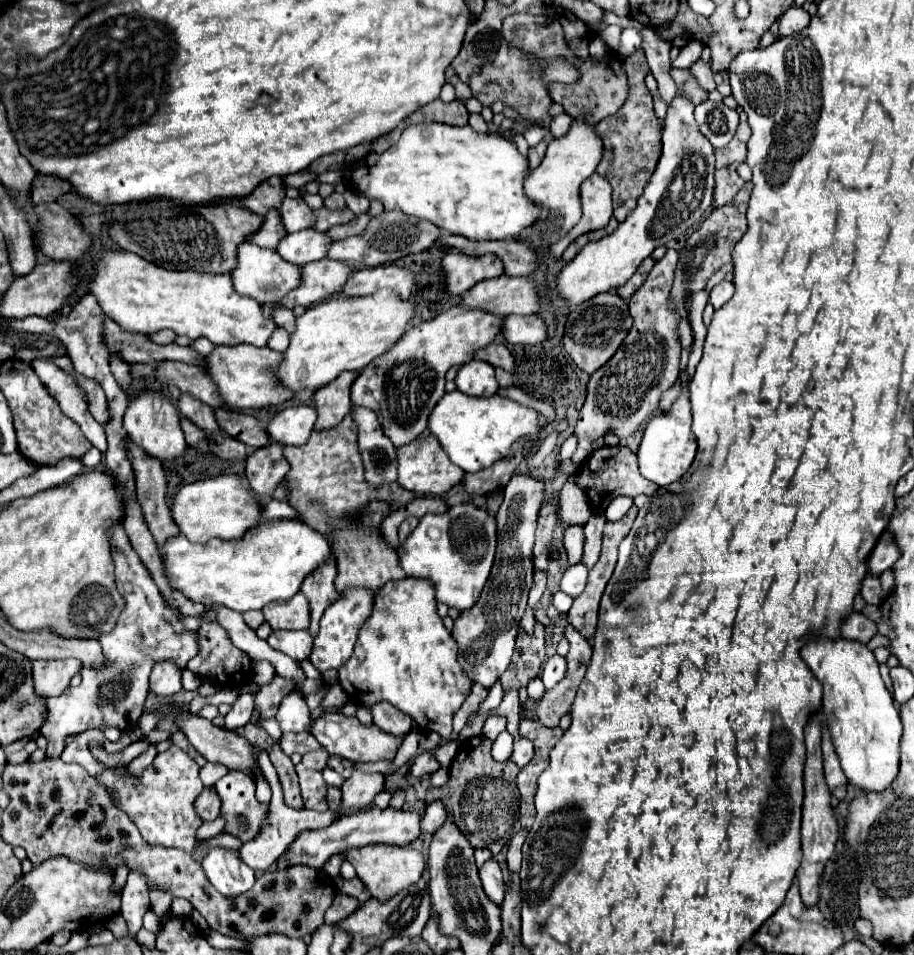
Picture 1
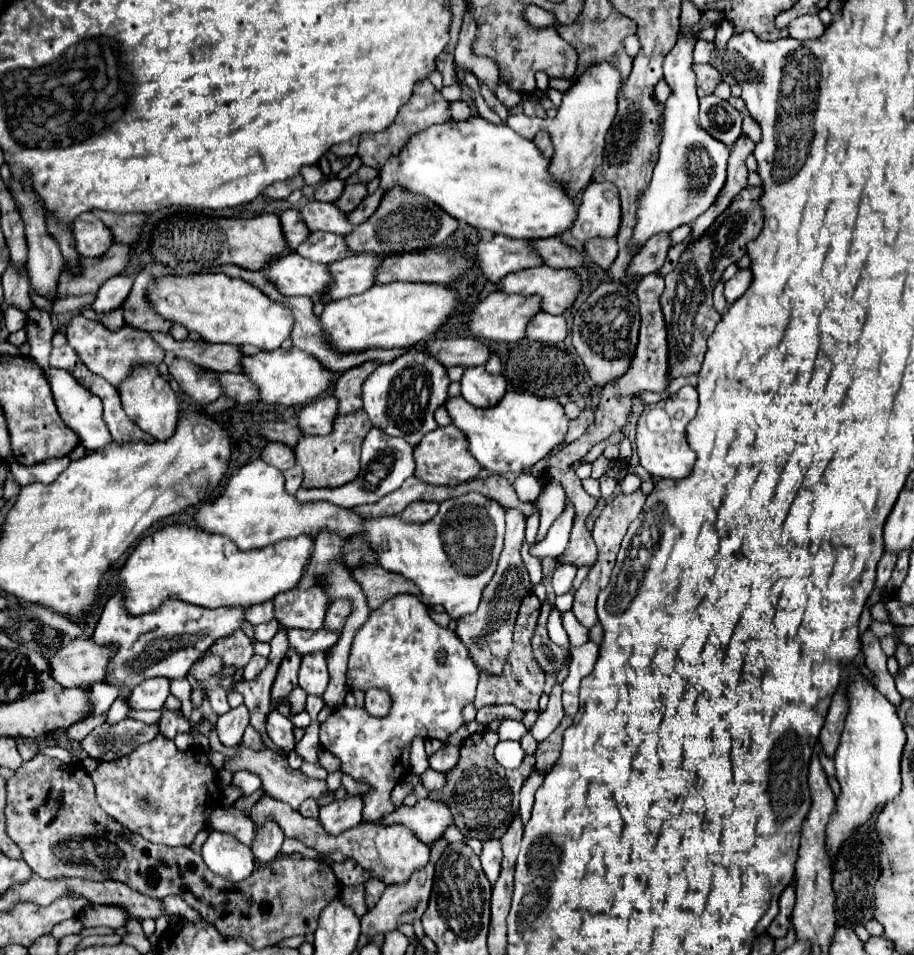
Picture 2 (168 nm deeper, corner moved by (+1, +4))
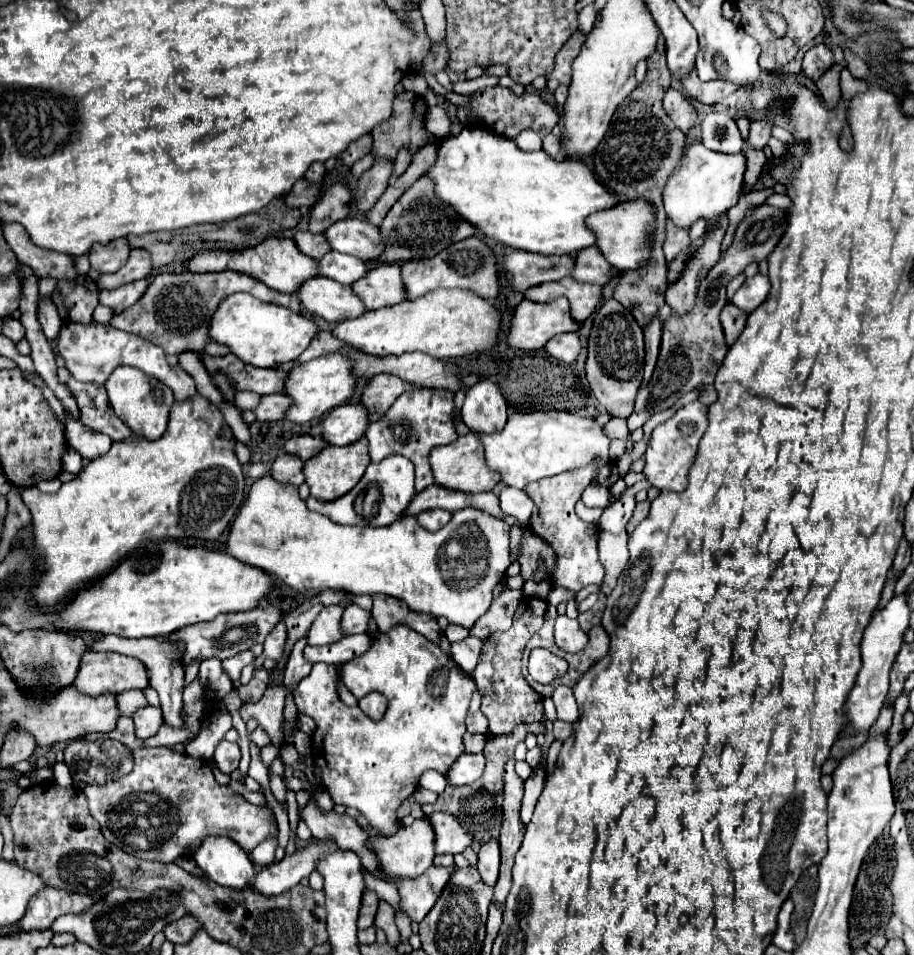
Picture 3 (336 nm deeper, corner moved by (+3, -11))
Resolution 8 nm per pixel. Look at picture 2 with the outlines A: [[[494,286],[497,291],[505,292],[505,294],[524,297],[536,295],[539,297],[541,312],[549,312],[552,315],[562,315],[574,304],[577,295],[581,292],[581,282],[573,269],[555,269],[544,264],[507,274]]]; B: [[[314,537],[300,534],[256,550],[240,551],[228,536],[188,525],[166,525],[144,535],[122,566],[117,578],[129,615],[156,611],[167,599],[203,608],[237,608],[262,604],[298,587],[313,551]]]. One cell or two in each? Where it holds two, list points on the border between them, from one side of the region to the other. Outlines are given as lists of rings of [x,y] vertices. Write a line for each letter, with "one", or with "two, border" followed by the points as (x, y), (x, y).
A: one
B: one

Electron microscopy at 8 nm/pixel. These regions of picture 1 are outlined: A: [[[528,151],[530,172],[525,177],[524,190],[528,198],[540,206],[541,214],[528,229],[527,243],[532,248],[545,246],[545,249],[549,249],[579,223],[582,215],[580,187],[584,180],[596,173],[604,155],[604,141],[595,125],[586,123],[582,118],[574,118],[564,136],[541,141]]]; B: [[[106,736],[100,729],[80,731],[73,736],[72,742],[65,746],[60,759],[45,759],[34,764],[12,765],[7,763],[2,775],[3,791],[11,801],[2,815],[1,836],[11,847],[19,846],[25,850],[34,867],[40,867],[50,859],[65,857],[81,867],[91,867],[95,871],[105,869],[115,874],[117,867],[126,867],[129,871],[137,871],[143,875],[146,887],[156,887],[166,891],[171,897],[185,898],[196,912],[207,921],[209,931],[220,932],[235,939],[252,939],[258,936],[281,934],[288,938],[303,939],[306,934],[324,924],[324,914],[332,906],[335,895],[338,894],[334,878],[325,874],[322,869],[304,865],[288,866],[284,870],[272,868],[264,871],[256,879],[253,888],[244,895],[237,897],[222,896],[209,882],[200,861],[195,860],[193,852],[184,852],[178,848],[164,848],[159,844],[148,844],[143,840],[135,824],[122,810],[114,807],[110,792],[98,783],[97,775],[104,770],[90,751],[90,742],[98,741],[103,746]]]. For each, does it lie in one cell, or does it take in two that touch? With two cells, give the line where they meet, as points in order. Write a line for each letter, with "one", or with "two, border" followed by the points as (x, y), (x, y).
A: two, border (548, 141), (540, 163), (534, 169), (530, 169)
B: two, border (59, 759), (66, 763), (79, 763), (91, 775), (96, 777)

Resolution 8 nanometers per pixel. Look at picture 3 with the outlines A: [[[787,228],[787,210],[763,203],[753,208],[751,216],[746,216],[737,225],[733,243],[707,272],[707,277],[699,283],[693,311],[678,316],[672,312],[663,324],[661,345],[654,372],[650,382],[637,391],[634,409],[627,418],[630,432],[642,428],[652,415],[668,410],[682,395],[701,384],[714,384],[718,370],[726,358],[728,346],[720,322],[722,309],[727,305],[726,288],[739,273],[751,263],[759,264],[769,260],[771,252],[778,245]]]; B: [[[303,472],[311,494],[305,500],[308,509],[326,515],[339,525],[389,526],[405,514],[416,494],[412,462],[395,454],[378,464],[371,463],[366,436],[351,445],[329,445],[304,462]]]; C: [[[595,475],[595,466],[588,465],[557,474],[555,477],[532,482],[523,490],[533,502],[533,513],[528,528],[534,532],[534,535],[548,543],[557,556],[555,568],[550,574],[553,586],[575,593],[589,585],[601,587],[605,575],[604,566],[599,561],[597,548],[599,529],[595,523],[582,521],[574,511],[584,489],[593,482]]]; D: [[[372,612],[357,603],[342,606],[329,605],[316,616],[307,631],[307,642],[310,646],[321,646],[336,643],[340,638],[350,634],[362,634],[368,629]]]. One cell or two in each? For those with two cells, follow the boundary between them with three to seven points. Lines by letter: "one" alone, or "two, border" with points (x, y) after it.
A: one
B: two, border (370, 461), (359, 480), (342, 496), (332, 500), (319, 500), (313, 495), (311, 496)
C: one
D: two, border (345, 606), (340, 622), (341, 631), (345, 635)

